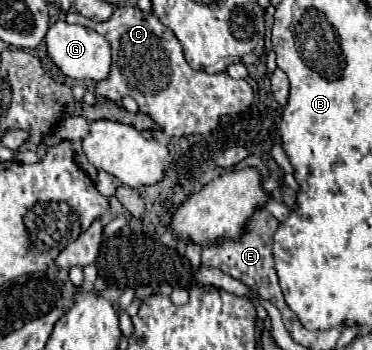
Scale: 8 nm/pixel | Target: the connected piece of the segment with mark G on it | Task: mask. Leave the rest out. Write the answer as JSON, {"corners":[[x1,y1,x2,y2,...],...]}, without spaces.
{"corners":[[55,22,47,36,45,36,45,42,47,42,47,52,51,56,51,60,55,60,57,68,69,76,69,78,75,78,75,80,93,80,93,82,101,82,105,78,109,78,111,74,111,48,109,48,109,42,93,32,91,28,85,28,85,26,79,26,79,24,67,24,67,22]]}

